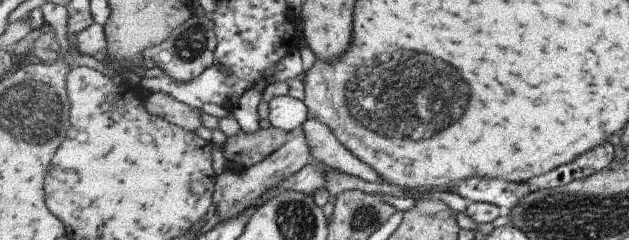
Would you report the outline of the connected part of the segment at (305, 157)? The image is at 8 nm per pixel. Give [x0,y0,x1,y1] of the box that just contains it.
[215,130,311,223]

